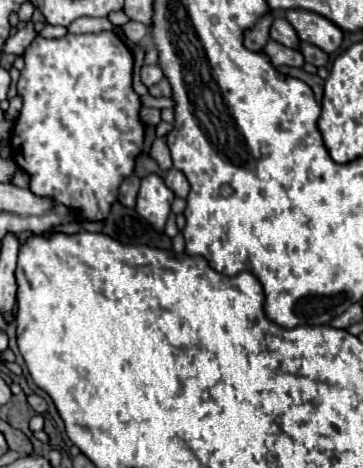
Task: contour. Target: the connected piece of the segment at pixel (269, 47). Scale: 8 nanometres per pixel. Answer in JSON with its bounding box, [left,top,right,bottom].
[262,41,304,67]

